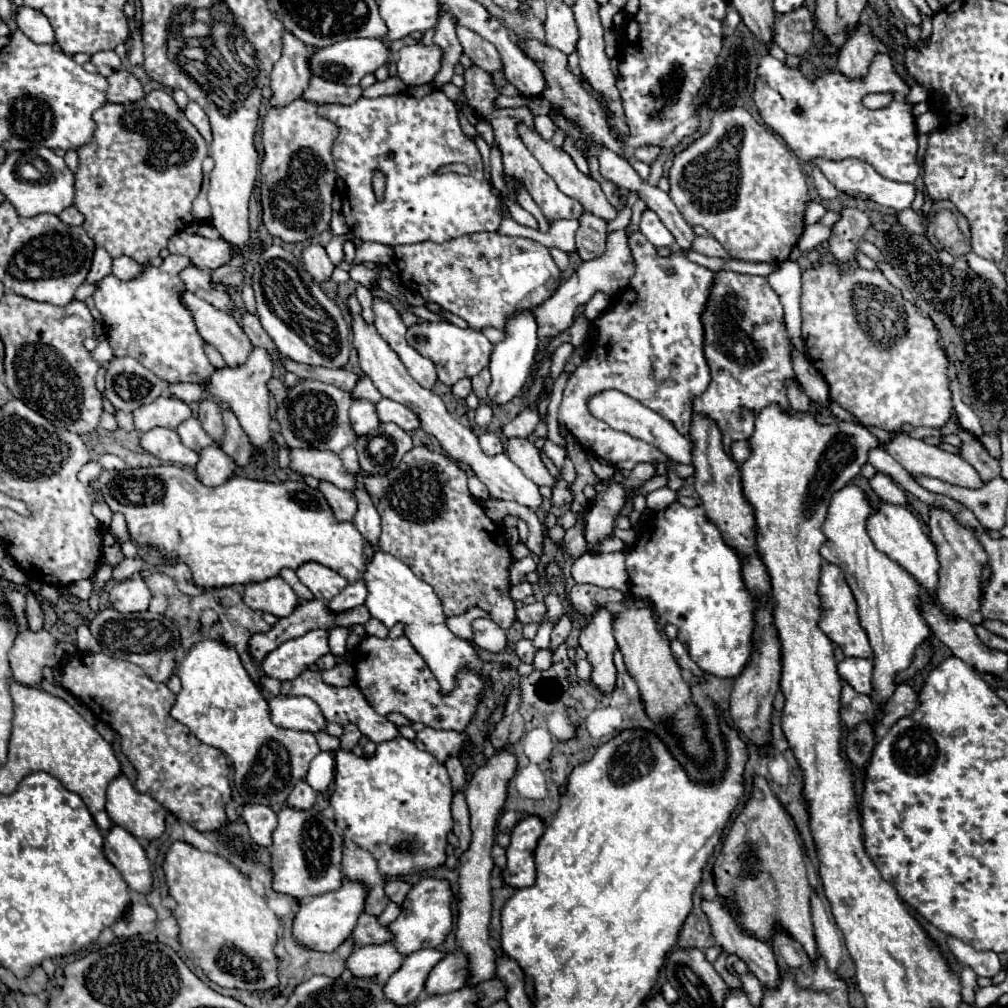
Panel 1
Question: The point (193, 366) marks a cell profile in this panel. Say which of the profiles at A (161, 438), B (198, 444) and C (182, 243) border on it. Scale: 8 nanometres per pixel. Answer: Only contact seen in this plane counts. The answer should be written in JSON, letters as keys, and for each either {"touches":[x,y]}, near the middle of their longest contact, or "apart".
{"A":"apart","B":"apart","C":{"touches":[183,255]}}

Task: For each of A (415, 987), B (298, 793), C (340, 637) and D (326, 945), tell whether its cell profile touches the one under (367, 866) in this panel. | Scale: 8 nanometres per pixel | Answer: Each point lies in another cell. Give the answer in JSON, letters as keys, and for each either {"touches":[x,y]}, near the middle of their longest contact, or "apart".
{"A":"apart","B":"apart","C":"apart","D":{"touches":[366,888]}}

